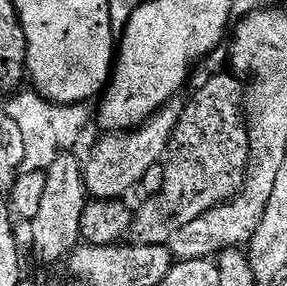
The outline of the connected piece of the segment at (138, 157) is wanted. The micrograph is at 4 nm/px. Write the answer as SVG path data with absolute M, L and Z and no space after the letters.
M174 98L168 104L164 104L140 128L102 135L102 140L90 150L89 161L86 159L83 164L85 191L92 199L116 200L124 197L124 192L136 189L140 185L143 174L147 174L151 166L162 163L169 150L169 140L181 117L183 104L179 101L180 99Z

